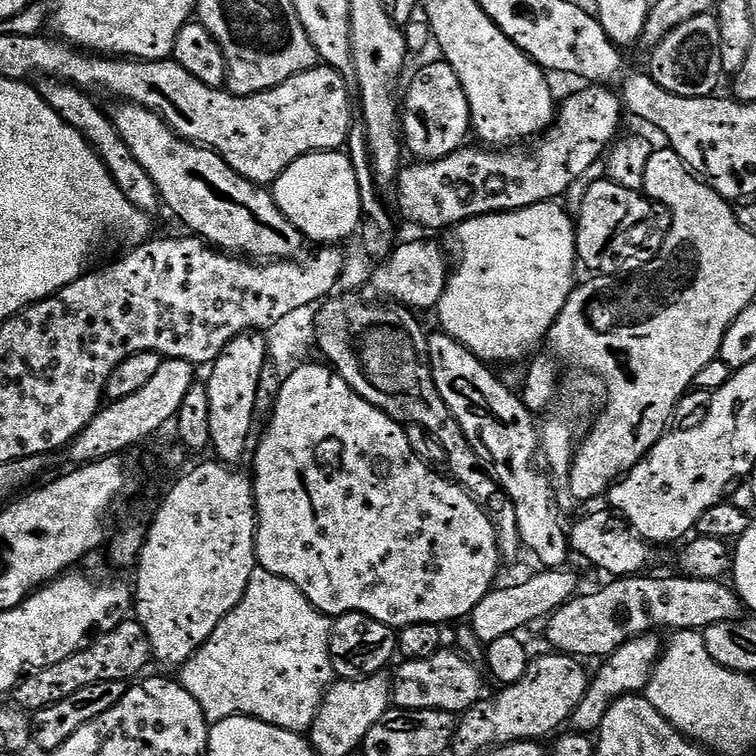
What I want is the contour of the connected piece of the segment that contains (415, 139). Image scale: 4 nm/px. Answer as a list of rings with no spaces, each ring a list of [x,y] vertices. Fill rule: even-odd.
[[[443,58],[424,64],[412,76],[408,93],[402,96],[402,144],[413,152],[417,161],[441,160],[465,147],[472,119],[466,102],[466,90],[458,82],[458,74]]]

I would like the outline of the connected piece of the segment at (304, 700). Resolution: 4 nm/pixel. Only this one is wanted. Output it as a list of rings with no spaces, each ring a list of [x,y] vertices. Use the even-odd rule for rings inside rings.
[[[257,566],[250,574],[246,594],[218,622],[214,634],[186,663],[178,669],[180,685],[202,706],[202,714],[209,722],[225,720],[231,716],[249,716],[270,726],[285,728],[291,732],[307,733],[322,706],[322,698],[334,683],[330,662],[330,630],[332,620],[310,601],[286,578],[270,574]]]

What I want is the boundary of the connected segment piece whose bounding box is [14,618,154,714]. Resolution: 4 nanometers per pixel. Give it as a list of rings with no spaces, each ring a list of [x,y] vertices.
[[[125,618],[117,628],[99,633],[83,648],[70,654],[70,658],[62,658],[62,662],[54,662],[54,666],[28,673],[14,689],[15,703],[25,712],[34,714],[46,706],[54,706],[54,702],[62,702],[62,698],[70,698],[70,694],[83,690],[85,686],[94,686],[94,682],[135,681],[143,673],[140,671],[148,663],[151,665],[153,660],[146,630],[142,630],[139,620]]]

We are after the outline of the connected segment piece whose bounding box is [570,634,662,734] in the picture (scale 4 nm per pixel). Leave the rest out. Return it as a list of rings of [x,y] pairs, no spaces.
[[[656,634],[635,636],[633,640],[627,640],[619,650],[613,652],[601,663],[604,665],[597,670],[596,676],[594,672],[582,702],[578,702],[572,715],[570,724],[575,731],[585,734],[599,733],[602,718],[606,718],[606,714],[614,701],[621,700],[623,696],[629,694],[643,693],[647,689],[648,680],[652,676],[652,668],[660,659],[662,651],[662,640],[659,640],[658,637],[659,635]]]

